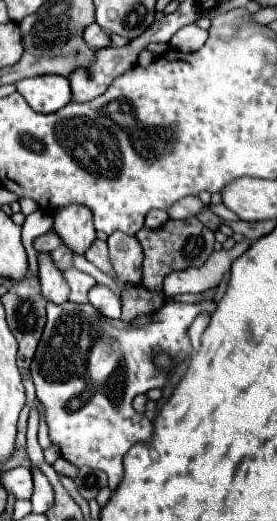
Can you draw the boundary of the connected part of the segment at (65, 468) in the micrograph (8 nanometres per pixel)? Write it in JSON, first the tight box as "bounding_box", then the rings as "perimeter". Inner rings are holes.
{"bounding_box":[53,458,77,478],"perimeter":[[[59,458],[59,460],[53,464],[53,468],[55,468],[59,474],[65,474],[65,476],[69,476],[69,478],[75,478],[75,476],[77,476],[77,468],[75,468],[71,462],[67,462],[65,458]]]}

